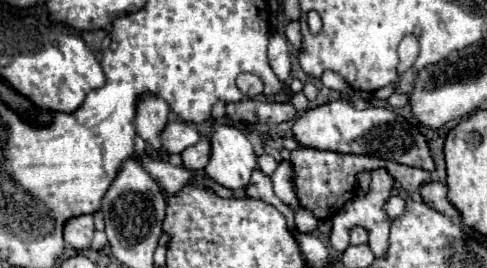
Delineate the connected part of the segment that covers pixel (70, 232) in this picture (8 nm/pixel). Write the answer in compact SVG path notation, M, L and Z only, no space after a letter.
M90 214L72 218L64 226L64 240L76 252L84 252L92 244L92 236L94 236L94 222Z

